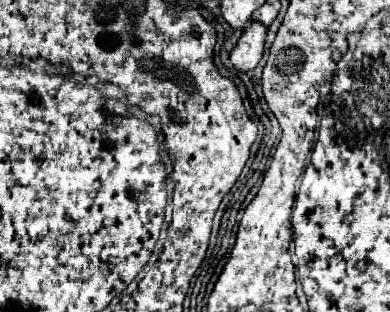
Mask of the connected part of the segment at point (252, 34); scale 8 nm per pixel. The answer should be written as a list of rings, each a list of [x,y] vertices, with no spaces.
[[[252,20],[230,54],[232,66],[240,72],[254,70],[262,58],[264,42],[266,42],[266,26],[262,22]]]

